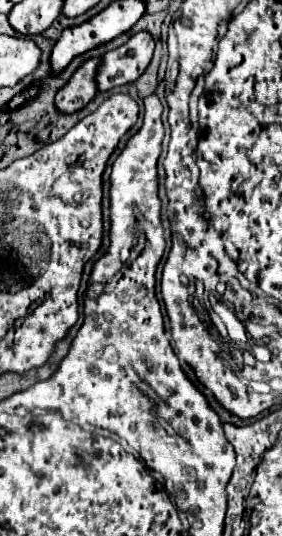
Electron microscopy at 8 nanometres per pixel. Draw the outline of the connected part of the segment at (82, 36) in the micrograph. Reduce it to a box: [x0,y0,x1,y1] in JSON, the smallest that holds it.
[52,19,96,73]

